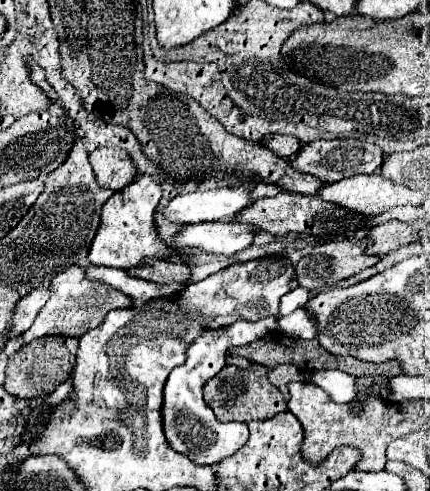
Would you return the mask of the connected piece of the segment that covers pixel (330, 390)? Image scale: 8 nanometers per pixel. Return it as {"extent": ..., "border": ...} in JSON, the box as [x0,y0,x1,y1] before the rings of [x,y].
{"extent":[305,369,358,403],"border":[[[331,369],[306,371],[305,380],[321,387],[335,403],[349,403],[358,392],[356,377],[345,371]]]}

